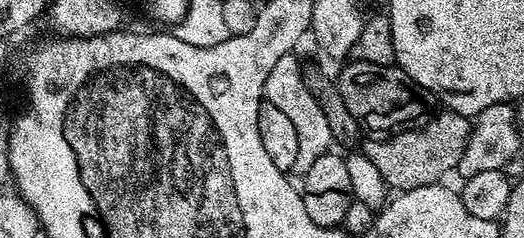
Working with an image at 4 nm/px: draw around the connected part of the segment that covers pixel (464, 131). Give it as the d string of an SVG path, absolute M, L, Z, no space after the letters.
M443 110L440 113L428 124L420 123L406 130L395 130L386 138L362 141L361 152L380 170L388 189L408 192L417 186L438 184L447 178L443 176L456 171L469 142L472 121L459 112Z

